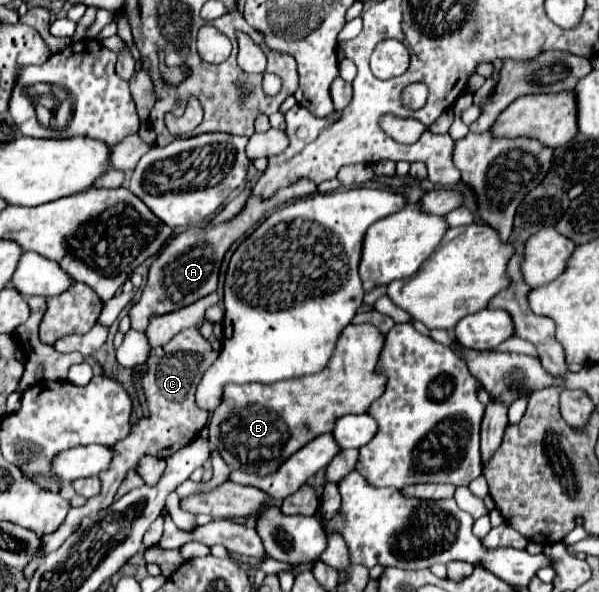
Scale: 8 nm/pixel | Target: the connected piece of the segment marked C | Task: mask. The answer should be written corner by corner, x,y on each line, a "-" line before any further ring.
197,326
185,328
181,330
175,338
171,338
165,346
153,348
147,356
147,372
141,376
141,388
145,392
147,398
147,406
149,406
149,416
141,418
139,424
133,424
129,430
129,436
115,442
111,446
113,450
113,460
109,464
107,470
103,470
99,474
101,480
101,492
95,494
93,498
87,500
85,506
81,508
71,508
65,522
49,536
43,538
43,550
45,556
53,550
57,550
77,528
83,516
89,516
91,512
99,512
107,506
111,506
113,496
119,488
119,484
123,482
127,470
137,468
137,462
141,456
145,454
153,454
159,458
167,458
171,454
175,454
179,448
187,446
191,440
197,438
197,434
201,432
201,428
207,424
209,414
203,412
197,404
195,404
195,388
199,382
199,376
211,366
211,362
217,358
219,354
211,348
211,344
201,336

